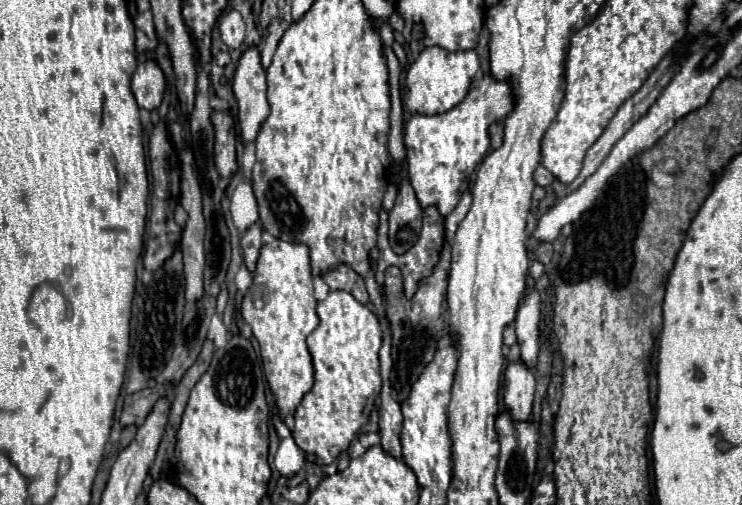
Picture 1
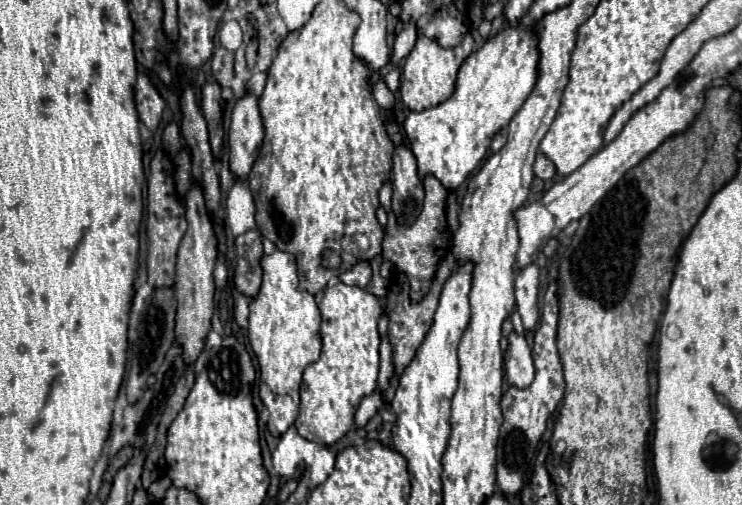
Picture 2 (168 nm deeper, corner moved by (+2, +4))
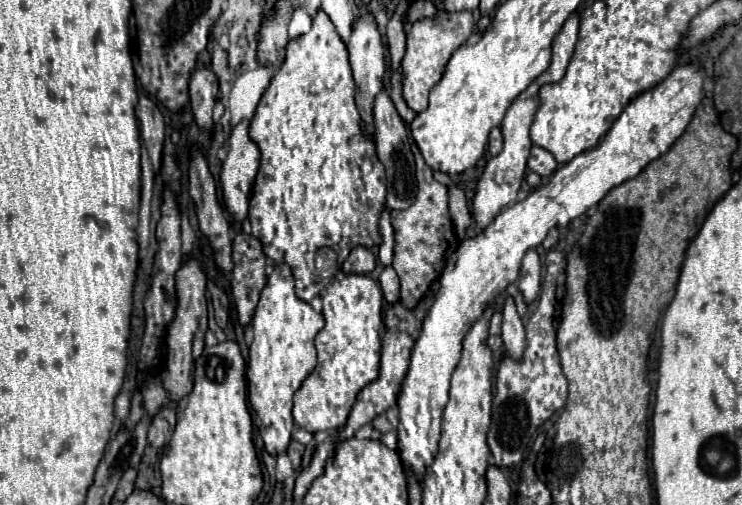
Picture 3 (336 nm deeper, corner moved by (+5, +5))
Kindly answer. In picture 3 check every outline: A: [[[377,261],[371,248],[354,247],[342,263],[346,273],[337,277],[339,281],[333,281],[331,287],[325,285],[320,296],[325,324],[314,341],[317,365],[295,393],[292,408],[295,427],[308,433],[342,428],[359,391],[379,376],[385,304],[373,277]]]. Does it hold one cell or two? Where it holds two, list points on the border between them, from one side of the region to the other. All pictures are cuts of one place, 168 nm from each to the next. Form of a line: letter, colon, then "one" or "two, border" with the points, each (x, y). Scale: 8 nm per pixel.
A: two, border (345, 273), (357, 272), (372, 275)

